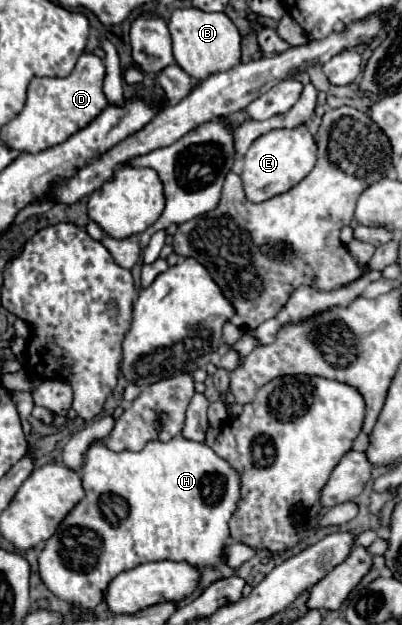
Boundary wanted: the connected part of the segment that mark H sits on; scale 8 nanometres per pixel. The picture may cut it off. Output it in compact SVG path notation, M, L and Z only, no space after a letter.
M175 436L169 442L151 440L139 452L113 452L105 444L93 442L87 448L79 476L85 498L59 524L57 532L47 540L39 556L41 580L61 600L93 608L103 600L107 584L117 574L139 564L173 560L205 568L213 566L221 558L223 542L229 536L229 518L240 498L240 478L207 444Z

